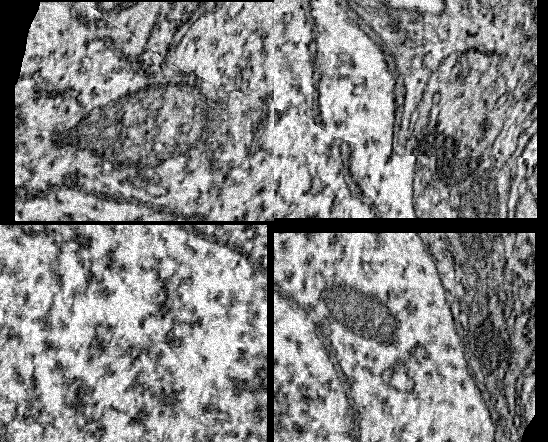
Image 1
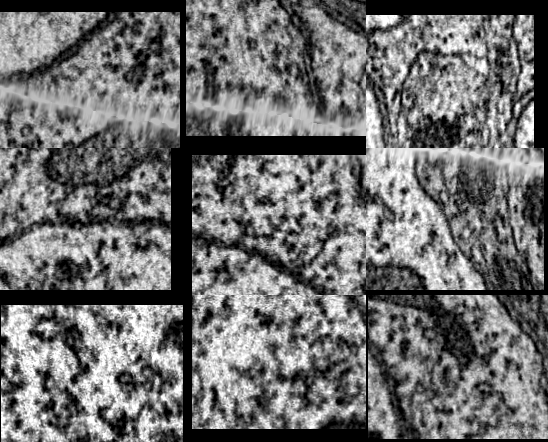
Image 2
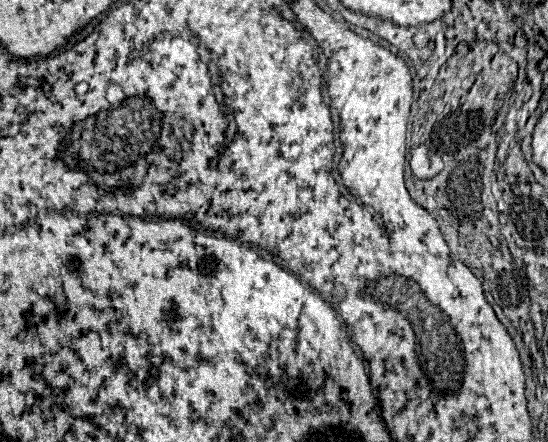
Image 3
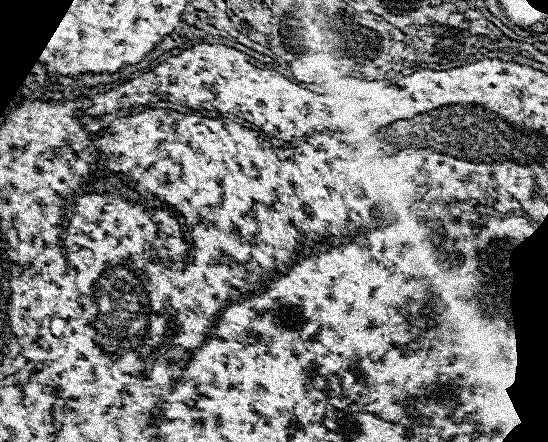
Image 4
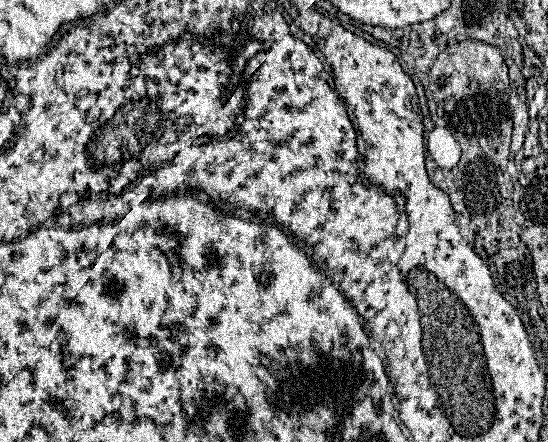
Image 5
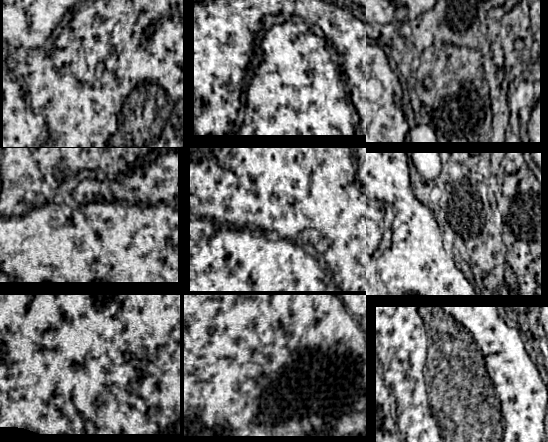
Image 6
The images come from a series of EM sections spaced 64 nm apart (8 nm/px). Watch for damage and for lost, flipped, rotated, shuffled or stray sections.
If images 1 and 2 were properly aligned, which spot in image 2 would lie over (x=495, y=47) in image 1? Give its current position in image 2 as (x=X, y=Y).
(x=451, y=35)

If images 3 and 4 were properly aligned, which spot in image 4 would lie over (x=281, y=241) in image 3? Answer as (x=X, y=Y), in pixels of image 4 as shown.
(x=302, y=236)

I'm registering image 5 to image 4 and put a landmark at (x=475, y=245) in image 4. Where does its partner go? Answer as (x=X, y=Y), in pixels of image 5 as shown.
(x=362, y=415)

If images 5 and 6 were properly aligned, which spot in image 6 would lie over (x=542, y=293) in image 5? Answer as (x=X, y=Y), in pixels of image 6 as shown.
(x=545, y=319)

